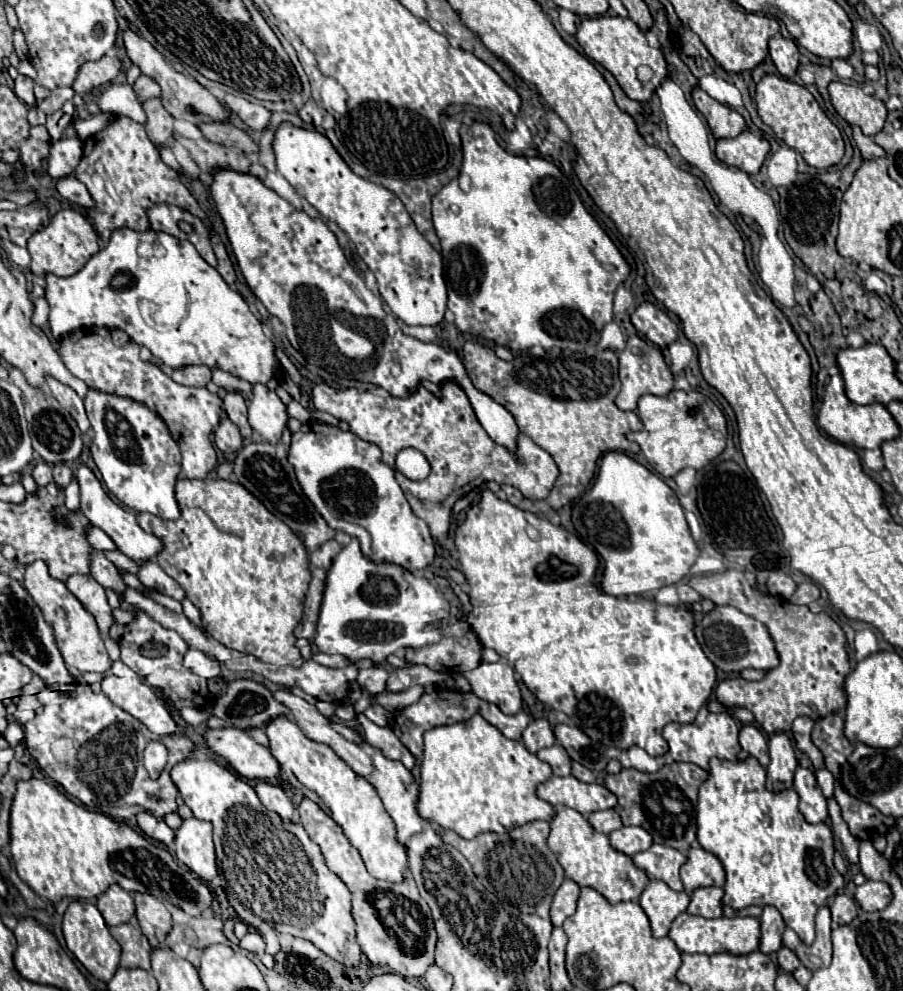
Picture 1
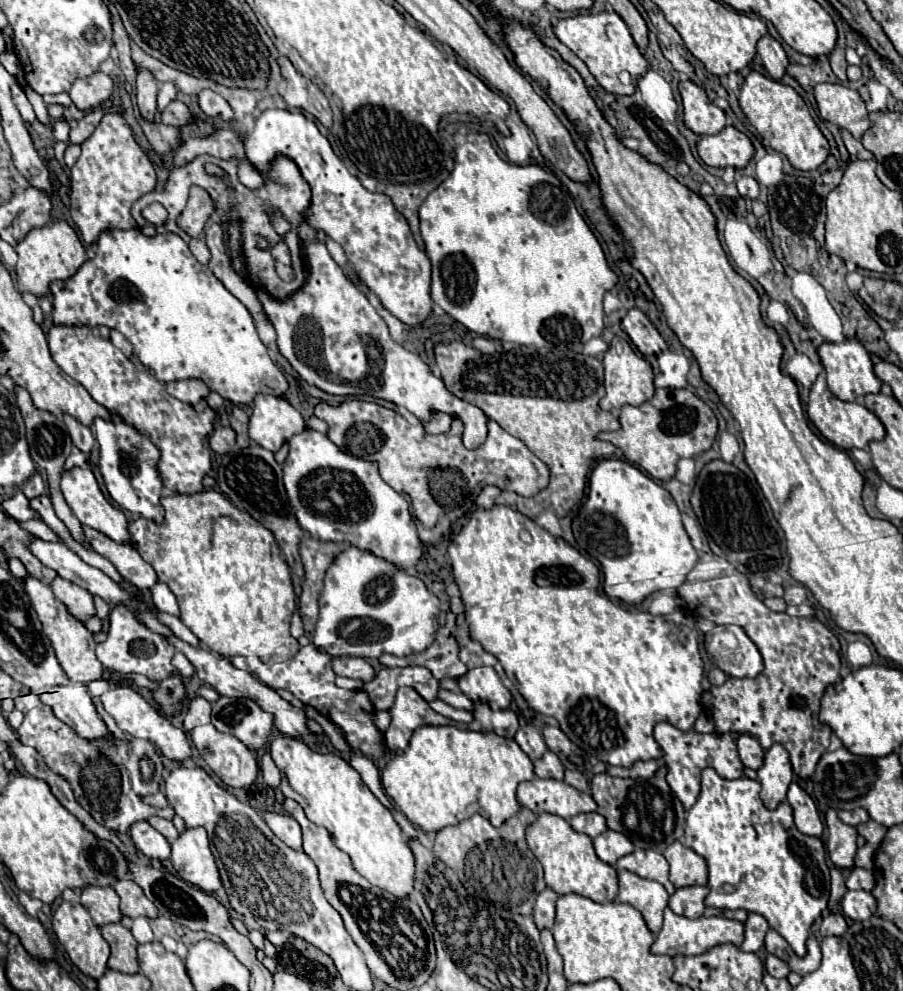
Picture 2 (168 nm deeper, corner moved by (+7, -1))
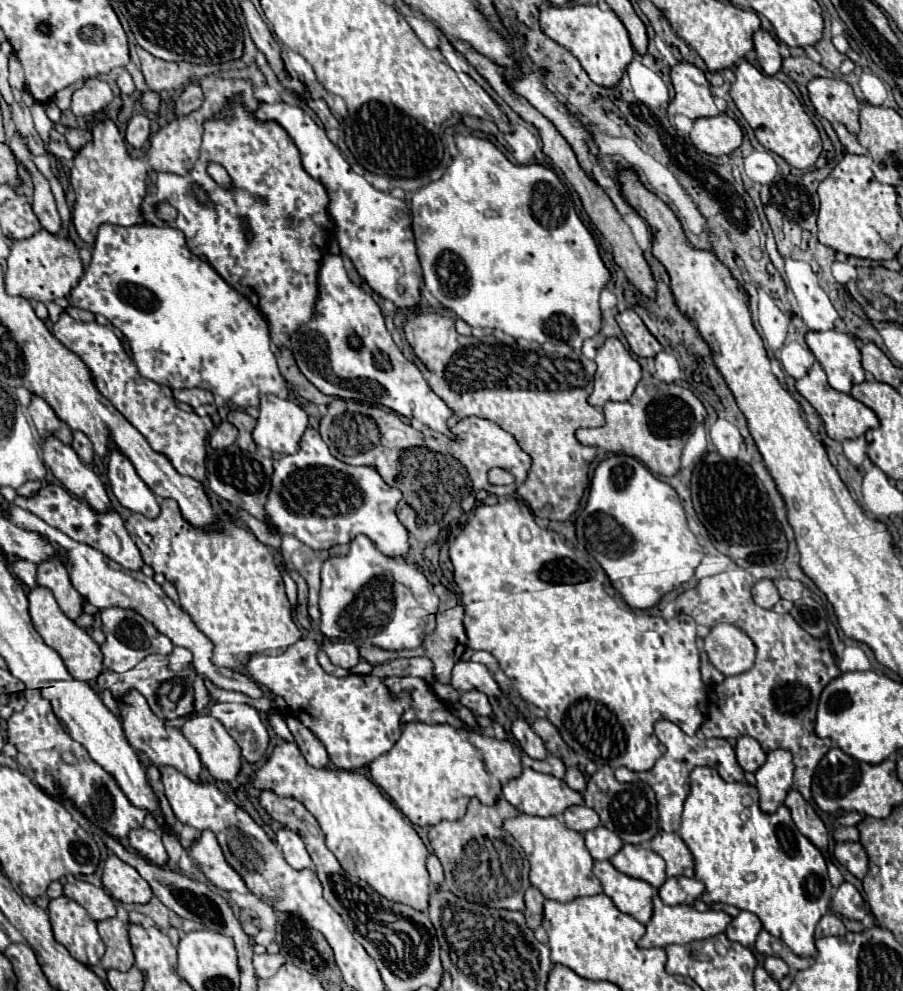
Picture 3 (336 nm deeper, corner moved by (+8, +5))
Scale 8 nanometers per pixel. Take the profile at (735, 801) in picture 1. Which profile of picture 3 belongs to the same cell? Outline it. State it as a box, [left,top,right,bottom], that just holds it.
[679,766,833,956]

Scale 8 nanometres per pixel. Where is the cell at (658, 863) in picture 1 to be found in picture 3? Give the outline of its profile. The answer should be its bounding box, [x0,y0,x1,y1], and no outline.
[611,844,667,888]

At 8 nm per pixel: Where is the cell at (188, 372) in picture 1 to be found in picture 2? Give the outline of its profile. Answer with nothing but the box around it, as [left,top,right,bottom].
[166,380,210,404]

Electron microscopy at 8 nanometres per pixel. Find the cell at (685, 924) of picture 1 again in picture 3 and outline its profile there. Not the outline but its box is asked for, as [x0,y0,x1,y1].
[637,896,733,948]

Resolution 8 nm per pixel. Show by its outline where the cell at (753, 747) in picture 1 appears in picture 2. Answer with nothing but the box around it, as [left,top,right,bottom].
[738,734,764,770]

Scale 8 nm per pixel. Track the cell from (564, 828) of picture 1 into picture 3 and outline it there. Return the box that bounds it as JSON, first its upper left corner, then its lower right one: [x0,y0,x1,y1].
[503,814,603,902]

